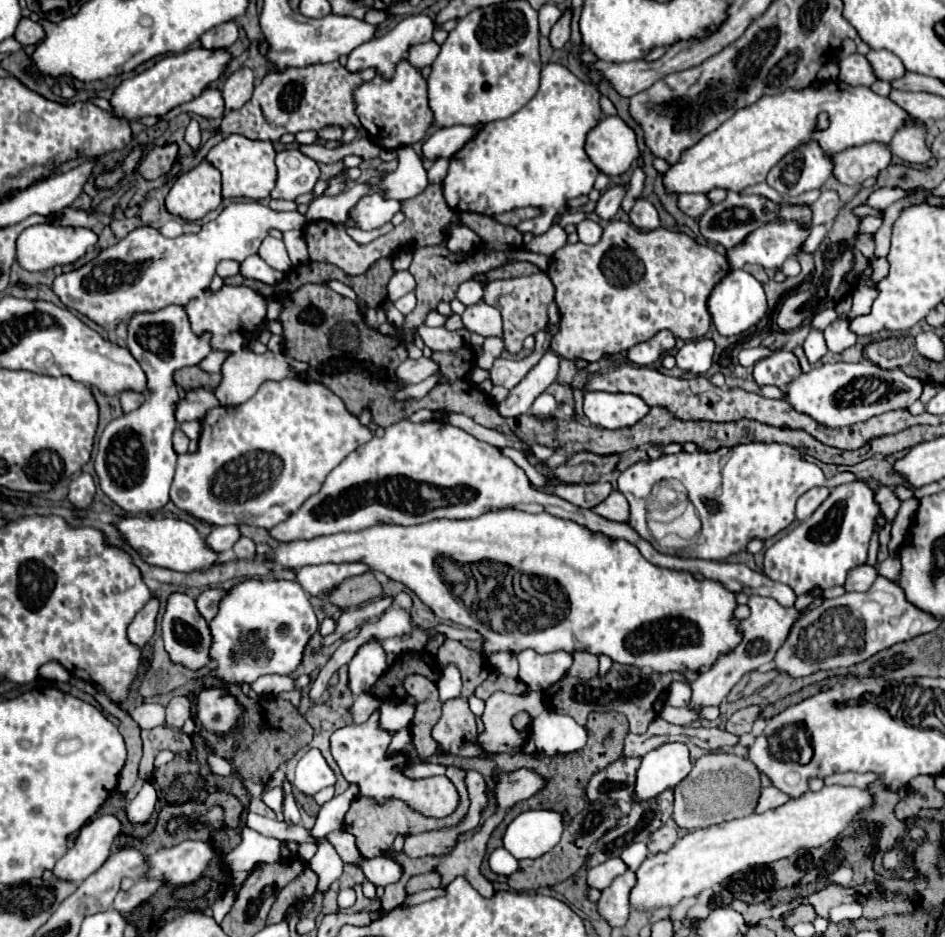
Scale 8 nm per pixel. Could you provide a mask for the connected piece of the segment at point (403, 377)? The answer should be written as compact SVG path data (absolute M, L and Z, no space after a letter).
M420 357L420 359L406 359L398 369L396 369L396 379L404 385L410 383L420 383L430 375L436 375L440 371L438 363L434 359L428 357Z

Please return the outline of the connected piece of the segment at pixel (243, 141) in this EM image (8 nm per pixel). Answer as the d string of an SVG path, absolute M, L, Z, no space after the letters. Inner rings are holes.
M228 135L208 153L208 163L212 163L222 173L222 197L236 199L246 197L262 201L270 197L270 191L276 183L276 165L274 165L274 147L270 141L252 141L244 135Z

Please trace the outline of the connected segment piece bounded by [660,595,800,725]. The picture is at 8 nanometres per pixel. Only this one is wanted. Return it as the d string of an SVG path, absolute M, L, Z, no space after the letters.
M752 595L748 605L750 605L752 613L750 613L748 619L744 619L740 623L740 631L744 633L742 643L730 655L722 655L710 671L698 675L692 681L690 705L686 705L682 709L674 709L674 707L666 705L660 713L660 717L664 721L674 723L674 725L692 725L694 721L700 719L700 709L708 707L708 705L720 705L728 697L730 689L740 681L742 675L746 675L748 671L760 669L762 665L774 661L774 655L780 649L780 645L786 641L792 625L800 619L800 611L796 611L794 607L782 607L778 601L772 601L772 597L760 597L760 595Z

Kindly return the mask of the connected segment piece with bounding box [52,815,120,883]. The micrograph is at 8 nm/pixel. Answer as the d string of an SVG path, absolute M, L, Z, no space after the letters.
M102 815L86 823L80 829L74 847L70 847L68 853L52 869L54 879L80 883L96 873L96 869L108 861L112 843L118 833L120 821L114 815Z

